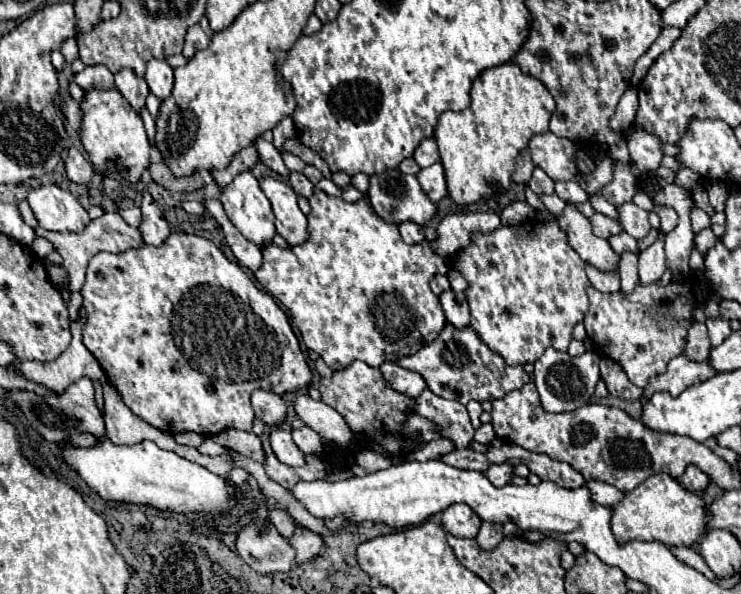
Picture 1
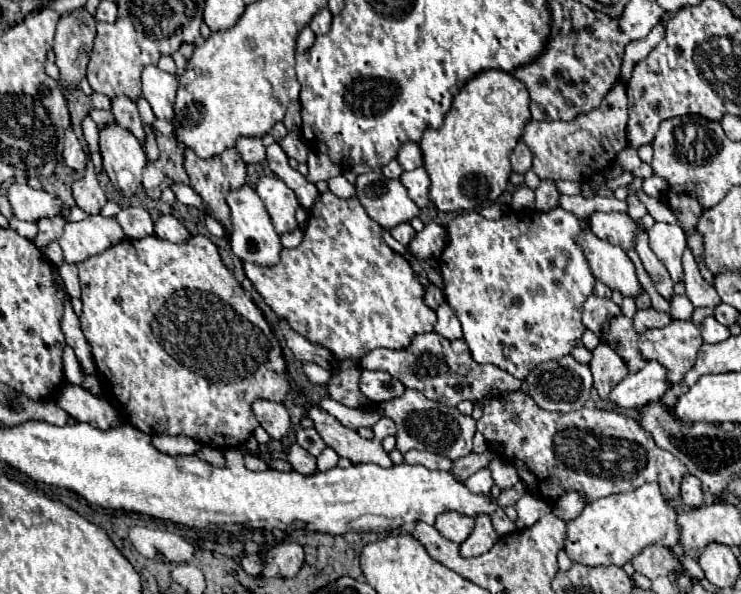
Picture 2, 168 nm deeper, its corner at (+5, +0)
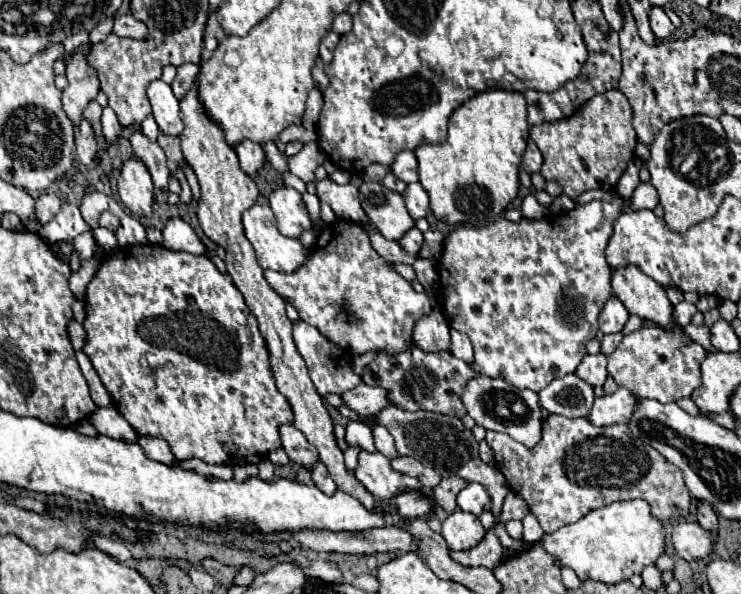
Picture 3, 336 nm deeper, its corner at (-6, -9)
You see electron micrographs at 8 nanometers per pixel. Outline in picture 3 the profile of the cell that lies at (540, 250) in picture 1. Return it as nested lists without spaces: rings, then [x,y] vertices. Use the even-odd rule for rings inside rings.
[[[617,198],[613,202],[603,202],[603,200],[593,200],[589,204],[583,204],[583,206],[577,206],[575,210],[571,212],[563,212],[563,214],[557,214],[553,218],[545,218],[545,220],[521,220],[521,222],[509,222],[505,218],[493,222],[493,224],[487,224],[487,226],[463,226],[463,228],[457,228],[453,230],[447,240],[445,240],[445,250],[439,258],[439,274],[441,274],[441,294],[443,294],[443,314],[445,318],[449,320],[449,326],[467,334],[471,344],[473,344],[473,350],[475,350],[475,368],[489,376],[489,378],[503,378],[507,382],[511,382],[513,386],[519,386],[519,388],[529,388],[529,390],[543,390],[551,380],[555,378],[563,378],[571,372],[577,370],[577,366],[581,364],[583,356],[587,354],[585,352],[585,346],[589,340],[595,338],[597,334],[597,318],[599,318],[599,312],[601,308],[605,306],[607,298],[613,294],[611,292],[611,268],[607,266],[607,260],[605,260],[605,248],[607,248],[607,242],[609,242],[609,236],[611,236],[611,230],[613,230],[613,222],[615,218],[621,214],[621,208],[623,208],[623,200]]]

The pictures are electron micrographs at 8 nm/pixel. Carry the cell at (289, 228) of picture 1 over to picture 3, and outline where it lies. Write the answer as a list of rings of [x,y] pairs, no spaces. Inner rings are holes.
[[[281,186],[271,192],[269,206],[273,208],[277,228],[283,236],[299,238],[303,230],[311,230],[313,224],[309,220],[309,214],[305,210],[303,198],[295,188]]]

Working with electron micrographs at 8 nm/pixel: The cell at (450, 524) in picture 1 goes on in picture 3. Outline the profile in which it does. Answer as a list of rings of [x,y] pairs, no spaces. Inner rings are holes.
[[[455,510],[453,514],[449,514],[443,520],[443,528],[441,528],[441,536],[445,538],[451,550],[473,548],[483,540],[483,534],[485,528],[479,522],[479,518],[463,510]]]

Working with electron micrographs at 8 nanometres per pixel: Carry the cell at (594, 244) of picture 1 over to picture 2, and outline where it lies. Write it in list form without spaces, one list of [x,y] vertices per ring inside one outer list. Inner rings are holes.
[[[584,229],[580,233],[578,243],[582,245],[582,251],[584,251],[586,259],[588,259],[588,265],[590,265],[590,269],[592,269],[592,273],[594,273],[594,277],[598,281],[602,281],[604,285],[608,285],[612,291],[620,291],[624,297],[634,297],[636,299],[644,291],[642,285],[640,285],[640,281],[638,281],[638,277],[636,277],[636,267],[634,267],[634,263],[630,261],[630,257],[626,255],[626,251],[622,247],[616,247],[616,245],[612,245],[608,241],[598,239],[588,229]]]

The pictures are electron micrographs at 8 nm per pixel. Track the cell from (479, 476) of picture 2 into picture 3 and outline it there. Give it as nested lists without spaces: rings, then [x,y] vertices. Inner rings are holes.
[[[477,482],[467,484],[467,488],[459,492],[457,506],[463,512],[471,512],[475,516],[481,516],[485,510],[491,508],[491,494],[483,484],[477,484]]]

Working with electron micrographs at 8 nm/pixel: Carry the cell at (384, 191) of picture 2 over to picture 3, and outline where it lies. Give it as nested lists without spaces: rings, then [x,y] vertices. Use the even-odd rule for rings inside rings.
[[[363,182],[359,188],[359,200],[373,226],[387,240],[401,240],[403,234],[415,226],[403,196],[387,190],[379,182]]]

